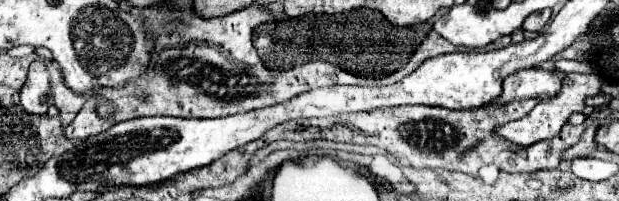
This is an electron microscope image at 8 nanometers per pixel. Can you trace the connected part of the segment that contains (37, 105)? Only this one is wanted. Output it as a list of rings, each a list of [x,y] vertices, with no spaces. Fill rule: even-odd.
[[[33,61],[27,73],[27,81],[21,89],[21,105],[27,113],[45,115],[49,109],[51,77],[43,61]]]

